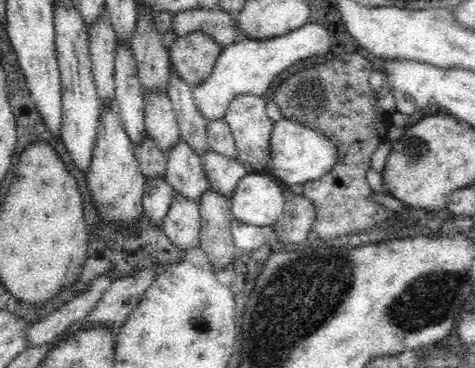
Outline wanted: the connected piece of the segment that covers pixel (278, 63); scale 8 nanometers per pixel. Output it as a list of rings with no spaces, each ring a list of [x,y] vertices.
[[[305,23],[286,35],[270,39],[239,38],[230,45],[224,46],[218,54],[212,73],[202,83],[191,87],[196,107],[207,121],[223,119],[230,101],[240,94],[266,97],[276,79],[282,77],[302,63],[314,59],[326,59],[330,53],[332,35],[318,23]]]

